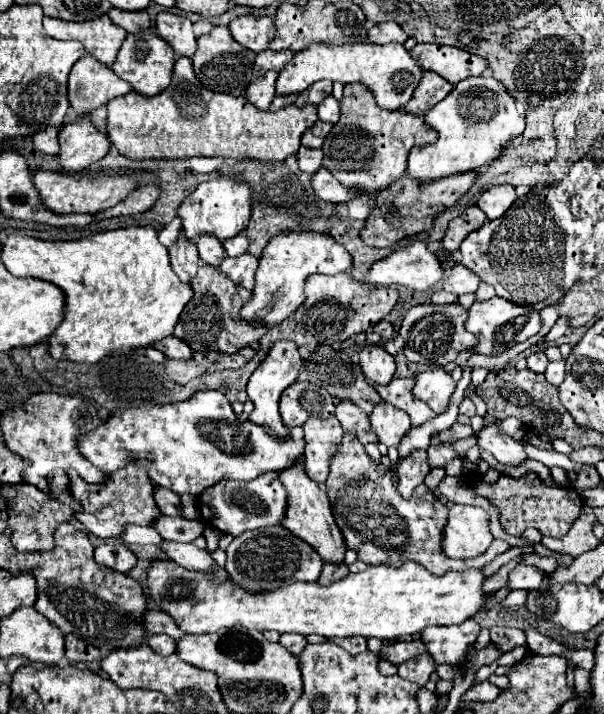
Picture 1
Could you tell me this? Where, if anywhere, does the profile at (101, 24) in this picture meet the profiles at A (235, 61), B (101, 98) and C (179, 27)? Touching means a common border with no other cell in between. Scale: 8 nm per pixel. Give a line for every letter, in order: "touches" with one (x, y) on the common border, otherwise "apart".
A: apart
B: touches (97, 60)
C: apart

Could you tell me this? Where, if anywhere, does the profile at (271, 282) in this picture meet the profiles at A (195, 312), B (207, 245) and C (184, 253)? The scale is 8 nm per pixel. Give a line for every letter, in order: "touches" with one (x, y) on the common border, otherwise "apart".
A: touches (250, 322)
B: apart
C: apart

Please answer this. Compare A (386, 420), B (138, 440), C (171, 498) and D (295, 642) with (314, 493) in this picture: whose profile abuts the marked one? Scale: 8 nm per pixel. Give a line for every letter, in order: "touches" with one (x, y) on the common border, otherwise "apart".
A: apart
B: touches (289, 467)
C: apart
D: apart

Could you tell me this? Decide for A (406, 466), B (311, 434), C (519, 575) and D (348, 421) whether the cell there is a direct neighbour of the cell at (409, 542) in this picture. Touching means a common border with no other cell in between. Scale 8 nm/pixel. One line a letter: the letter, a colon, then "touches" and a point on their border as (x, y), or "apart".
A: touches (402, 496)
B: touches (332, 457)
C: apart
D: touches (356, 435)

